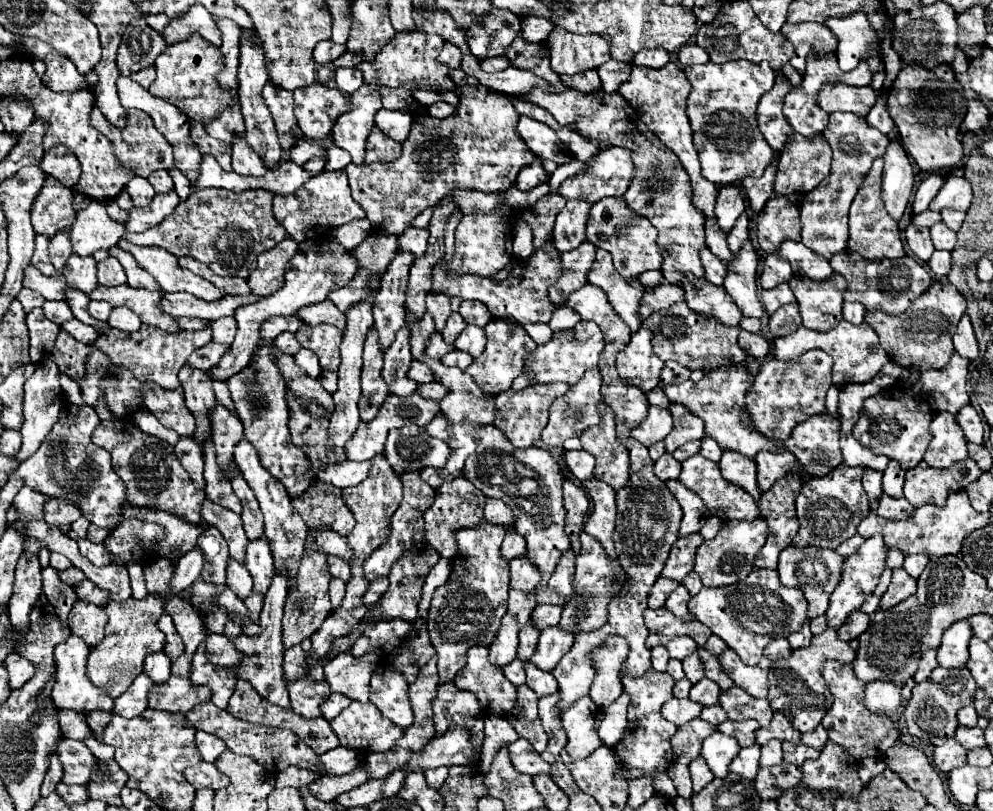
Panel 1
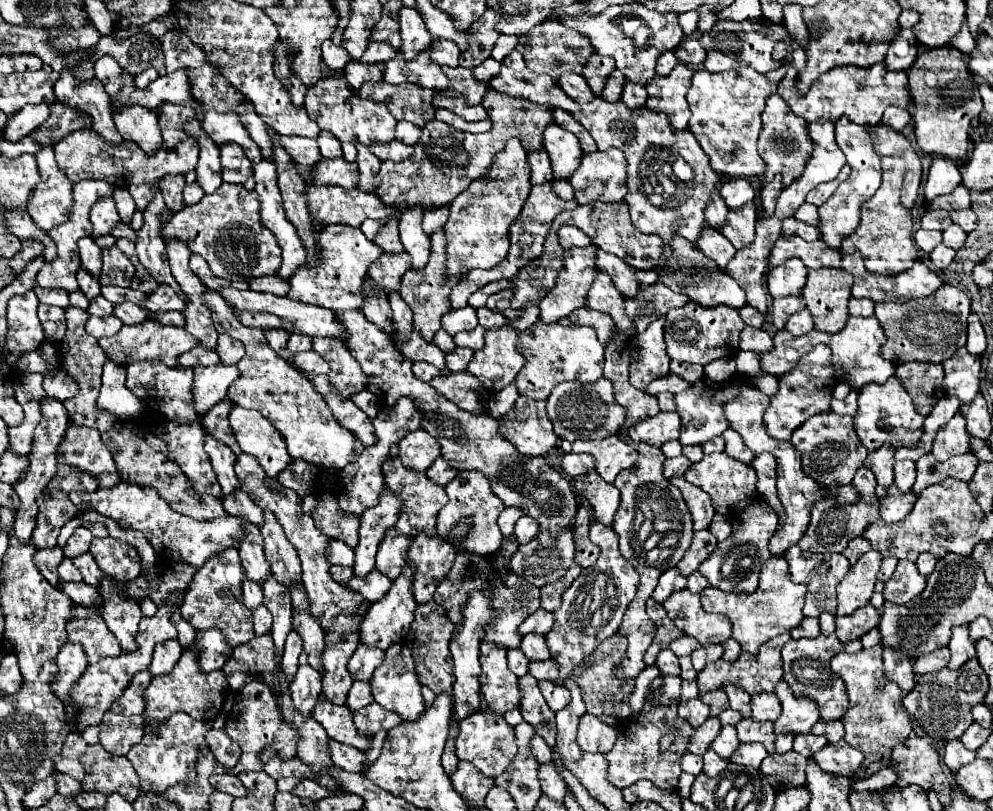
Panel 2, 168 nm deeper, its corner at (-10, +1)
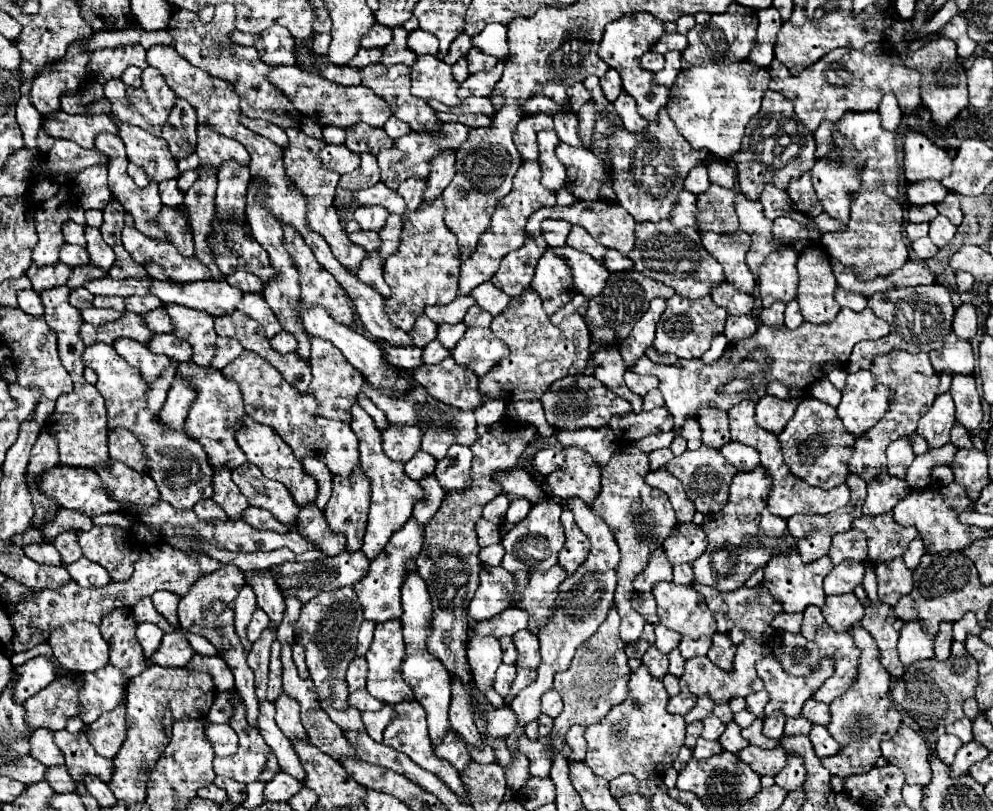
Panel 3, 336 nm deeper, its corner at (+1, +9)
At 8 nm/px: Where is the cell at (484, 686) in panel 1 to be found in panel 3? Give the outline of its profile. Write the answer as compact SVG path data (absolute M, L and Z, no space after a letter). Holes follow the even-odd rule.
M471 636L467 642L467 662L471 666L475 688L479 694L485 694L489 688L493 688L495 672L501 666L499 640L493 636Z

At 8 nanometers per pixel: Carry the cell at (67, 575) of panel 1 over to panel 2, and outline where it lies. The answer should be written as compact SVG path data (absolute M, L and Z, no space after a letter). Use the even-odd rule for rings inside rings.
M64 558L64 560L58 564L58 576L60 576L60 580L66 580L66 582L80 582L80 580L82 580L80 570L72 564L70 558Z

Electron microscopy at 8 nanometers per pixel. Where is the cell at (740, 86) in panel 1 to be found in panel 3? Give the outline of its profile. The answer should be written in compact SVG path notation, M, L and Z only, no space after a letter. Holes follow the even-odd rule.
M753 62L699 64L677 76L677 84L667 102L667 110L677 130L695 150L709 150L721 160L731 160L741 152L741 138L747 122L759 112L761 98L769 86L769 72Z

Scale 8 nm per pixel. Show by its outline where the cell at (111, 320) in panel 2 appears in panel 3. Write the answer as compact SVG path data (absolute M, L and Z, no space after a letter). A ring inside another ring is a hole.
M85 308L85 312L81 312L83 320L87 324L93 324L93 326L103 326L107 322L113 322L117 320L117 316L121 316L119 312L113 312L113 310L105 310L105 308Z

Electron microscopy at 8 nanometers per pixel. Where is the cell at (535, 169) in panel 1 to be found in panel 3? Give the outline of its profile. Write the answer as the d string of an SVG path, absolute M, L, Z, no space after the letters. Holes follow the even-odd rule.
M537 114L537 116L527 116L519 122L517 132L515 132L515 144L523 160L537 160L539 150L537 150L537 130L533 120L551 120L547 114Z

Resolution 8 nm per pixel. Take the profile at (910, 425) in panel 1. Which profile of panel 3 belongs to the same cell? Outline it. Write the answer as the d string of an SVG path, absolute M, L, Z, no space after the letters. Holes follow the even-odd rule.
M859 370L847 376L837 414L845 430L853 436L863 436L889 410L893 390L881 384L871 370Z

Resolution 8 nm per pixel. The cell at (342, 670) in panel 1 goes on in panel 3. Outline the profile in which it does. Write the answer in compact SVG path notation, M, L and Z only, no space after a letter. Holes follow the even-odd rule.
M369 622L361 624L361 630L359 630L359 636L357 636L355 656L365 656L367 654L367 650L371 648L371 642L373 642L373 630L375 630L375 624L369 624Z

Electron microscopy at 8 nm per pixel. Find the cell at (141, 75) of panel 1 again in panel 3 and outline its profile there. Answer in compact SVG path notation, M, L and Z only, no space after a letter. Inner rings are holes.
M129 66L129 68L123 72L121 80L123 80L125 84L129 84L129 86L139 88L139 86L141 86L141 68L137 68L137 66Z

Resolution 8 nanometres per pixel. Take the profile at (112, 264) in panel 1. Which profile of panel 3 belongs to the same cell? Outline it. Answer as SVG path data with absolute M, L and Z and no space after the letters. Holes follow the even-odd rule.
M87 226L85 238L87 238L87 252L91 256L91 264L103 272L109 272L111 266L115 264L115 252L105 244L105 240L101 238L101 232L97 228Z

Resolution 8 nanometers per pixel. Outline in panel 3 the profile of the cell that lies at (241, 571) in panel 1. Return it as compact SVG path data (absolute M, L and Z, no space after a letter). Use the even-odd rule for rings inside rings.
M247 584L241 588L239 596L231 602L231 608L235 612L235 628L237 628L237 634L241 636L241 642L245 644L245 652L249 652L251 642L245 640L245 628L247 628L247 624L249 624L253 612L255 612L255 608L257 608L257 600L253 596L253 590Z

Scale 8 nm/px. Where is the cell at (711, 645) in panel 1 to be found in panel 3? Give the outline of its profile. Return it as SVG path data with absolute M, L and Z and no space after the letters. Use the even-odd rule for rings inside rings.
M715 634L713 636L713 646L709 648L709 652L707 652L707 656L709 656L709 660L711 662L715 662L715 664L719 664L719 668L723 668L723 670L729 670L731 668L731 664L733 664L733 656L735 656L735 644L727 638L727 636L723 636L723 634Z

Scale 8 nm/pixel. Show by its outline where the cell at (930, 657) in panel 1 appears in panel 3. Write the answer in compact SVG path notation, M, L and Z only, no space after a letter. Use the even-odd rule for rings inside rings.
M917 622L903 624L901 636L899 636L899 658L905 666L911 666L913 662L933 658L933 636L925 634L923 628Z

